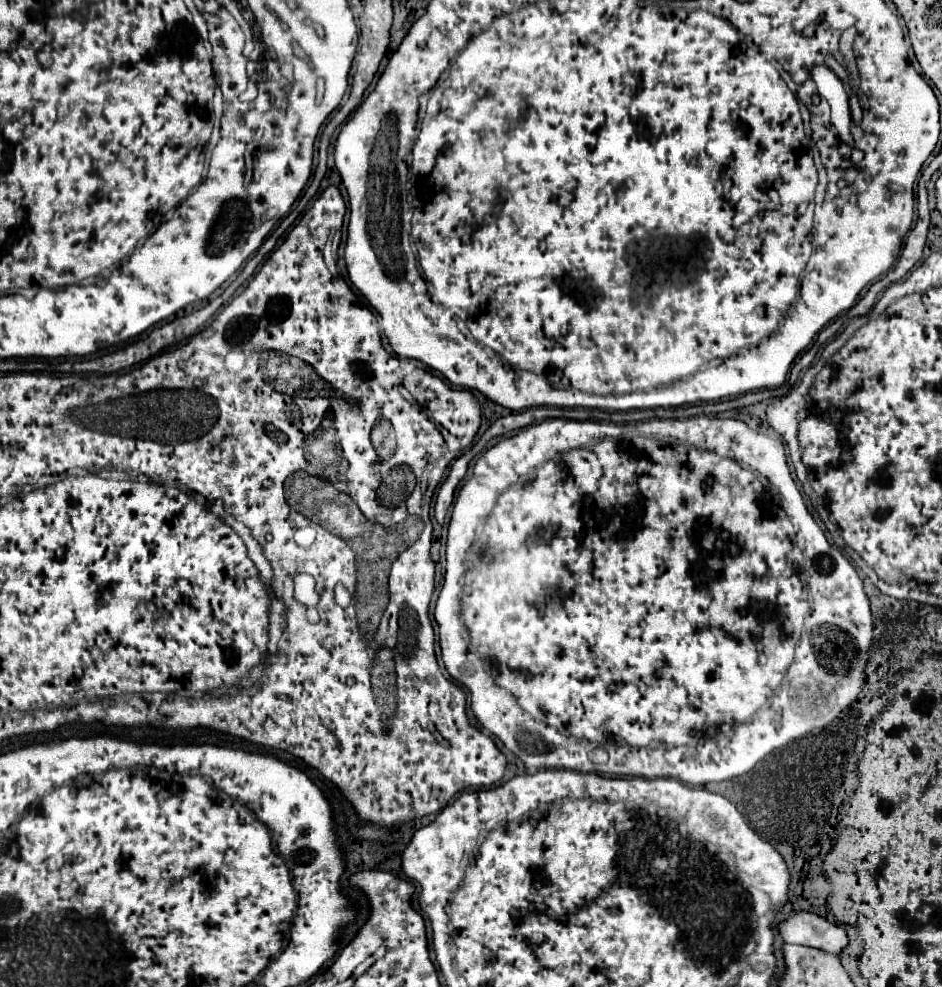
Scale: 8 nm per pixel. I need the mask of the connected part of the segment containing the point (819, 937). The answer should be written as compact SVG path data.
M797 911L777 925L779 935L787 943L809 945L839 955L847 945L847 935L841 925L829 923L825 917L819 917L809 911Z

